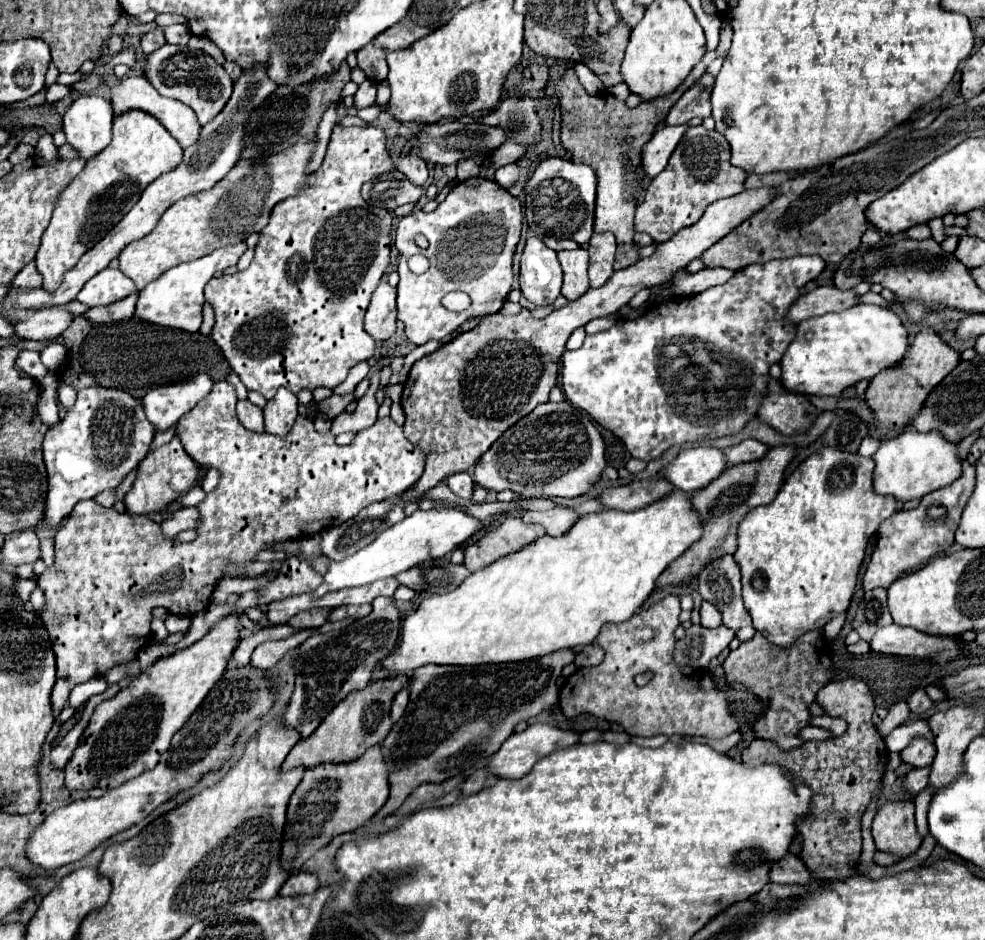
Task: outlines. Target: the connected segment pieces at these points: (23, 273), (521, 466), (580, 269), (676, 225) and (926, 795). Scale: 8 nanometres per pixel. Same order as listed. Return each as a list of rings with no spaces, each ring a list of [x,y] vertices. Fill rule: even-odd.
[[[30,262],[16,274],[10,288],[38,288],[38,286],[42,286],[42,274],[36,270],[36,264]]]
[[[568,400],[554,404],[544,402],[520,422],[510,426],[488,450],[480,456],[474,480],[488,490],[512,490],[528,498],[574,498],[584,494],[606,466],[604,440],[592,418]]]
[[[578,248],[570,252],[558,252],[560,266],[564,270],[564,284],[562,284],[562,296],[566,300],[578,300],[588,288],[588,250]]]
[[[702,126],[690,128],[684,134],[684,138],[680,140],[680,144],[676,146],[674,154],[670,156],[668,166],[652,180],[644,202],[636,208],[636,224],[634,224],[636,232],[650,234],[656,244],[658,242],[666,242],[678,230],[698,222],[702,218],[706,206],[712,204],[714,200],[740,194],[744,190],[744,180],[746,180],[746,172],[730,164],[730,146],[728,146],[728,140],[722,134],[718,134],[716,130],[704,130]]]
[[[926,786],[926,788],[916,796],[916,800],[914,800],[914,804],[916,804],[916,828],[918,828],[920,838],[926,838],[926,836],[928,836],[926,810],[928,810],[930,798],[932,798],[932,788],[930,788],[930,786]]]

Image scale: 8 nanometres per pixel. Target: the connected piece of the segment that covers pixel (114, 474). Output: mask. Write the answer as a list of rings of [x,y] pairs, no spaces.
[[[90,386],[78,390],[78,398],[66,416],[44,436],[44,462],[48,470],[48,500],[44,520],[58,526],[80,500],[112,490],[148,454],[156,428],[144,414],[140,398],[118,388]]]

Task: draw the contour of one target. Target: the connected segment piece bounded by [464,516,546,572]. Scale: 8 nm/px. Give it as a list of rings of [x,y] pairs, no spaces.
[[[508,516],[500,526],[490,528],[480,540],[464,548],[464,566],[474,572],[490,562],[520,550],[532,540],[544,536],[544,528],[538,524],[526,524],[518,516]]]

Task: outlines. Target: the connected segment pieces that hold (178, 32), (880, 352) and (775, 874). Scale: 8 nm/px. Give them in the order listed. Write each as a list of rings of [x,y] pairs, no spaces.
[[[176,24],[176,26],[166,28],[166,30],[164,30],[164,36],[166,36],[166,42],[168,42],[168,44],[186,46],[188,40],[190,40],[190,30],[188,30],[188,26],[184,26],[184,24]]]
[[[856,304],[842,312],[828,312],[822,316],[812,316],[796,324],[796,336],[780,360],[782,384],[796,394],[814,396],[840,396],[848,386],[858,384],[864,378],[874,378],[880,370],[898,364],[908,350],[908,332],[902,320],[888,308],[876,304]]]
[[[786,854],[780,862],[774,862],[770,870],[770,882],[778,884],[808,884],[812,878],[800,858],[794,854]]]

